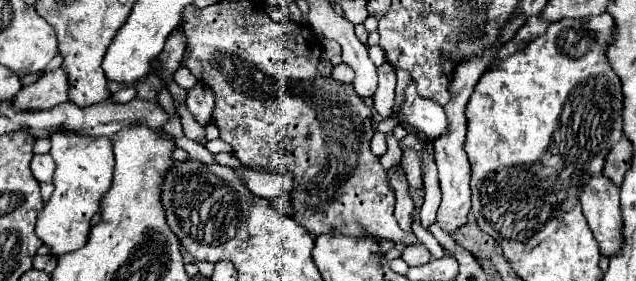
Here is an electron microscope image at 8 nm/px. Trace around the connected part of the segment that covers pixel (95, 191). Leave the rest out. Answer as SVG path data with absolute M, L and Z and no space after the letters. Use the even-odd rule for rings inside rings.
M53 132L49 154L57 164L53 176L55 192L45 208L39 212L35 232L43 240L43 244L49 246L53 256L63 256L87 244L91 218L95 212L99 212L99 202L103 194L111 188L115 166L113 142L109 138L93 140L85 136L75 136L71 132Z

